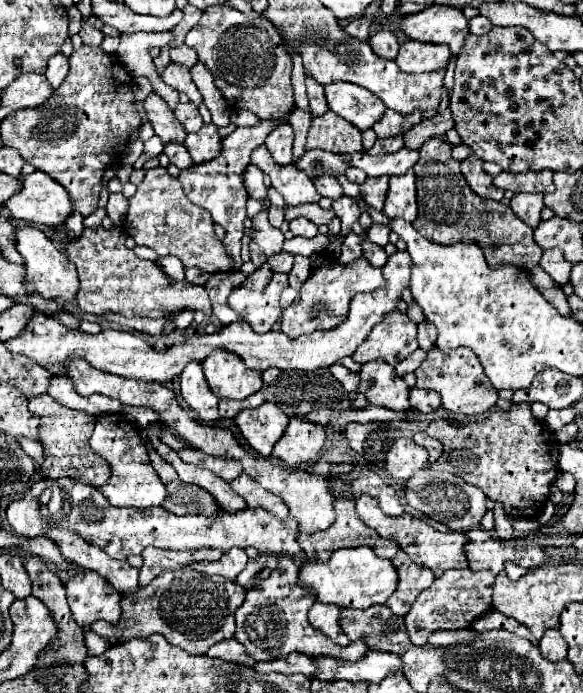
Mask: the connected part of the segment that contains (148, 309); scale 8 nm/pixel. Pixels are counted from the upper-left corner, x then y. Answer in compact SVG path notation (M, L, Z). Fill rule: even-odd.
M96 226L90 228L90 238L82 236L68 244L68 258L76 266L80 278L76 302L82 312L102 316L110 310L126 318L166 318L180 310L202 310L208 318L212 316L204 286L192 286L186 278L179 282L168 278L156 262L136 258L136 254L124 246L124 240L126 236L120 228L104 230Z

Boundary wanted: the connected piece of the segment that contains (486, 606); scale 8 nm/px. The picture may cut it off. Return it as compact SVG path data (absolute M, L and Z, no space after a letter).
M448 570L440 578L432 582L430 588L418 594L412 608L406 614L406 630L414 646L424 646L428 636L436 630L460 630L470 628L476 618L486 614L492 608L492 580L494 574L488 570L472 572L464 570Z

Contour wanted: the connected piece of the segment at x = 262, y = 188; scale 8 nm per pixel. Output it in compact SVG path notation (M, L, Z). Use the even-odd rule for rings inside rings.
M250 164L244 171L243 180L249 197L257 200L268 198L267 188L264 184L264 173L259 168Z

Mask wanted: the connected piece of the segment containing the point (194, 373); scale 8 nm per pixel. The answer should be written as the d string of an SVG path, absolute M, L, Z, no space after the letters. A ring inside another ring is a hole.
M188 364L180 376L180 394L186 406L196 412L196 416L204 422L214 422L220 418L218 414L218 398L212 396L202 372L202 364Z

